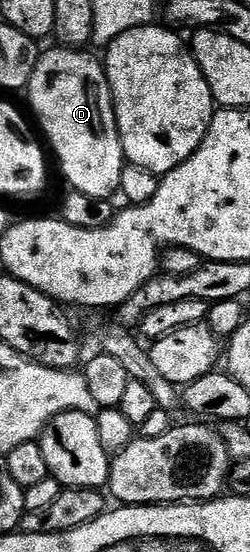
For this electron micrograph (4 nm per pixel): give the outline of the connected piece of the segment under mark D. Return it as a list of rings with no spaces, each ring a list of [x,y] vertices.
[[[57,49],[58,51],[50,51],[47,53],[39,54],[38,56],[38,64],[36,65],[36,69],[32,73],[32,77],[30,78],[30,86],[28,88],[28,94],[30,94],[30,107],[32,110],[35,111],[36,114],[38,114],[38,123],[40,126],[42,126],[42,131],[44,134],[46,134],[45,142],[48,144],[50,142],[49,150],[52,152],[54,150],[54,155],[56,158],[58,158],[58,163],[60,166],[62,166],[62,175],[64,178],[67,179],[68,182],[70,182],[69,186],[73,188],[75,191],[79,191],[80,193],[88,193],[88,197],[96,197],[97,199],[110,199],[111,197],[117,196],[119,194],[120,188],[122,186],[122,169],[124,166],[124,156],[122,153],[122,142],[120,141],[120,133],[118,132],[118,122],[116,121],[116,117],[114,116],[114,98],[110,95],[110,83],[106,80],[106,69],[105,66],[101,62],[98,63],[96,60],[93,59],[90,55],[85,55],[87,52],[82,49]]]

